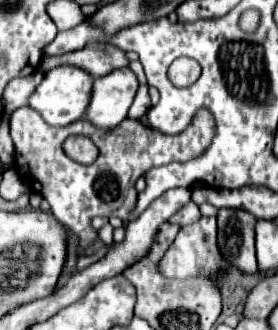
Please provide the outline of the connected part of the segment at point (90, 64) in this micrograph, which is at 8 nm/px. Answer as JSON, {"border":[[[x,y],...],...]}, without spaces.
{"border":[[[84,47],[66,55],[58,55],[58,57],[42,57],[40,63],[40,71],[48,73],[50,69],[62,67],[62,65],[72,65],[78,67],[82,71],[86,71],[88,75],[92,75],[94,79],[104,77],[116,69],[122,69],[128,65],[128,59],[124,55],[124,51],[118,51],[118,47]]]}

